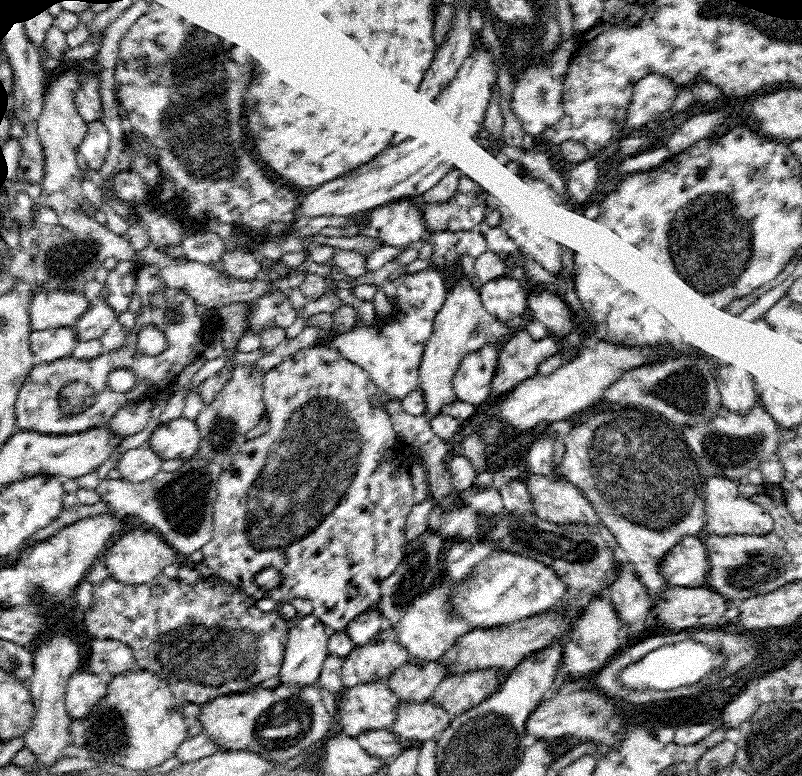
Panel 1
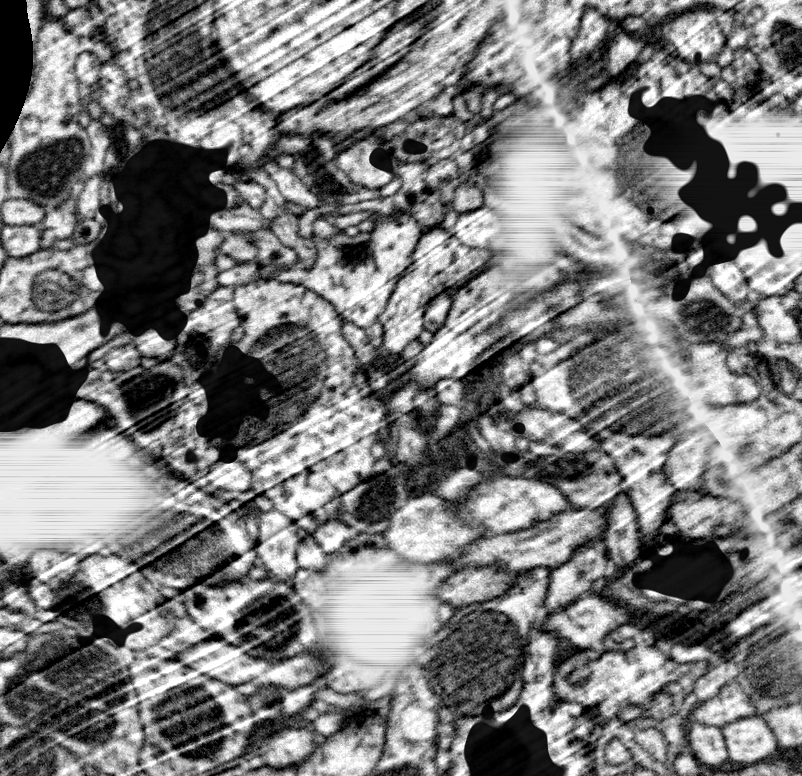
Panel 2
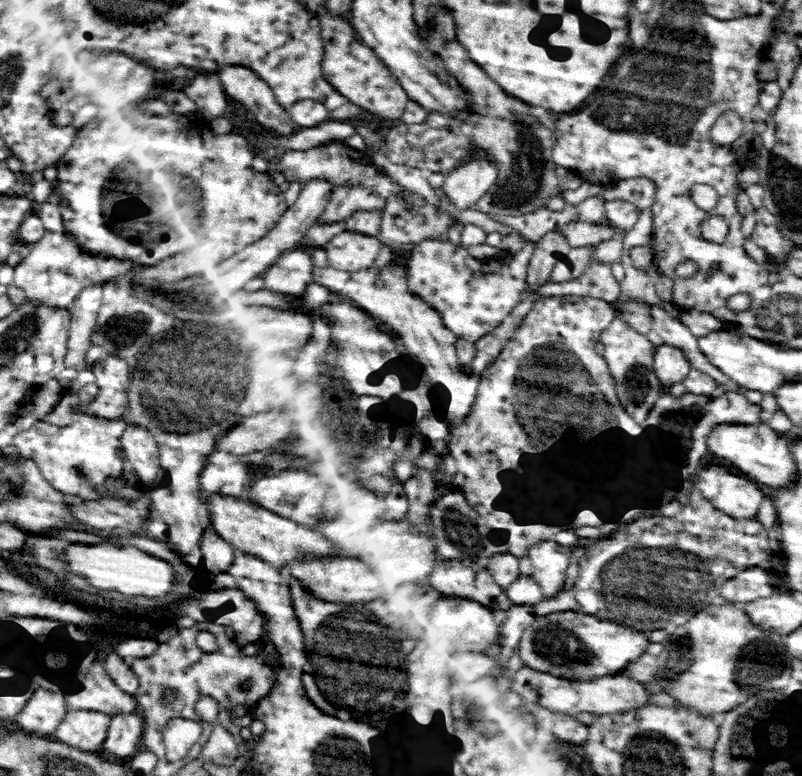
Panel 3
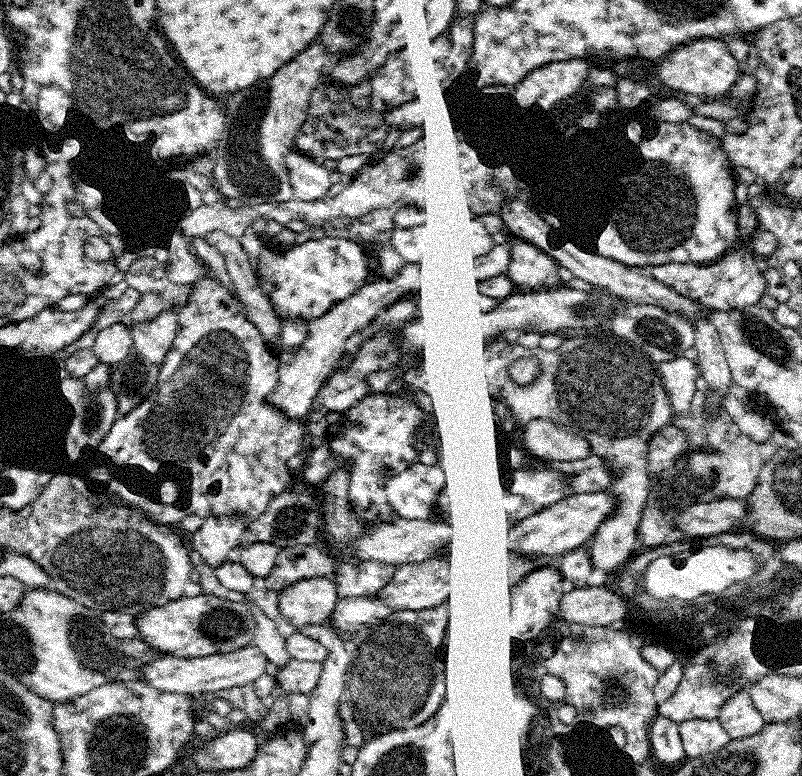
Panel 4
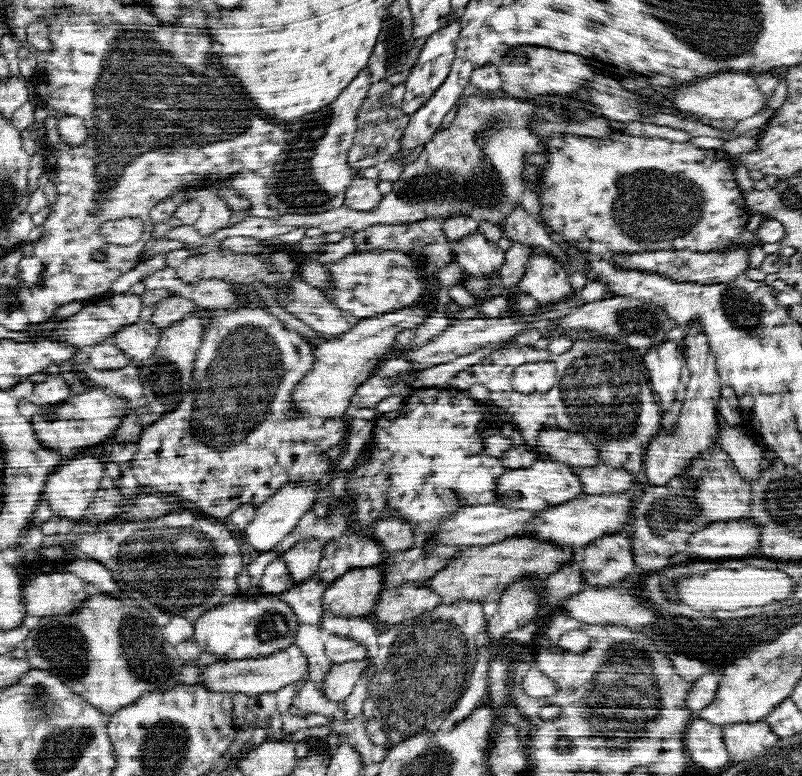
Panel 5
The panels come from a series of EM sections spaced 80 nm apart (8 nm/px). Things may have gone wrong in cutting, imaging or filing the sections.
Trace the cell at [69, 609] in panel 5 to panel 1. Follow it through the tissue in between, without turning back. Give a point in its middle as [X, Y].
[85, 690]

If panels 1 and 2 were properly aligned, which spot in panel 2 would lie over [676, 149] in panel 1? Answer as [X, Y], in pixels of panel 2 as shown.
[614, 73]

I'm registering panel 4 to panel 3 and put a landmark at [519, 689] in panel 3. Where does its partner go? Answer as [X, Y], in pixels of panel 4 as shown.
[251, 672]

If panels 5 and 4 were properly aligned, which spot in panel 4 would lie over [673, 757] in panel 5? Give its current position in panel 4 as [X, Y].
[644, 752]

